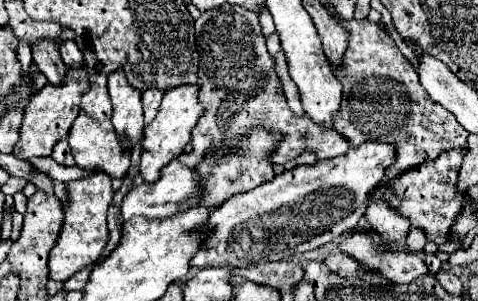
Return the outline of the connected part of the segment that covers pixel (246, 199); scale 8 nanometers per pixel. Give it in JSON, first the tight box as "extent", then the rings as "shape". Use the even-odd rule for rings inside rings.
{"extent":[205,142,397,268],"shape":[[[365,142],[357,148],[351,148],[347,154],[337,158],[323,158],[317,160],[311,166],[295,166],[293,170],[287,170],[279,176],[275,176],[269,182],[263,182],[261,186],[253,188],[253,192],[237,194],[229,200],[225,200],[221,206],[213,210],[213,216],[209,218],[209,224],[213,224],[213,236],[205,240],[205,252],[217,250],[219,254],[219,266],[239,266],[249,268],[253,260],[273,262],[281,258],[295,256],[299,252],[307,252],[313,248],[319,248],[337,236],[353,230],[359,222],[359,218],[365,214],[365,200],[367,194],[381,182],[385,170],[393,164],[397,152],[393,144],[387,142]]]}

